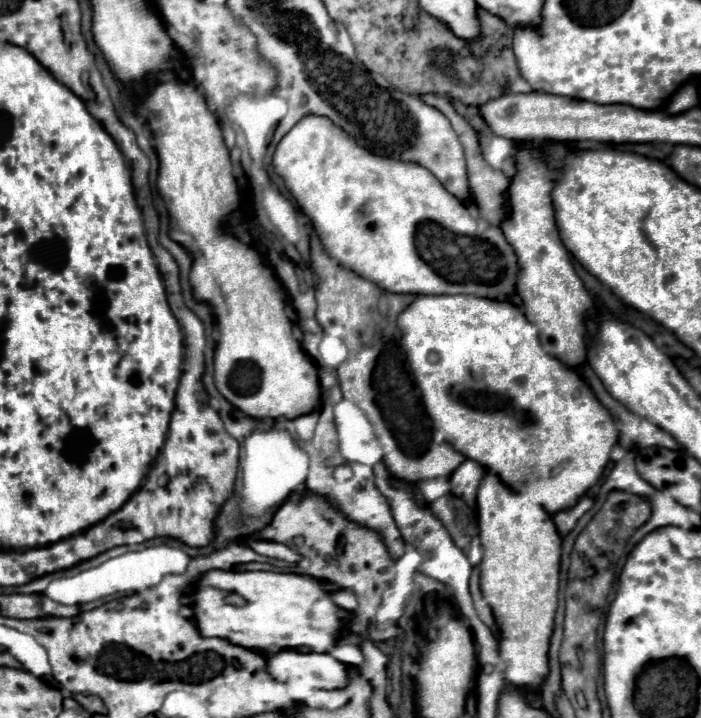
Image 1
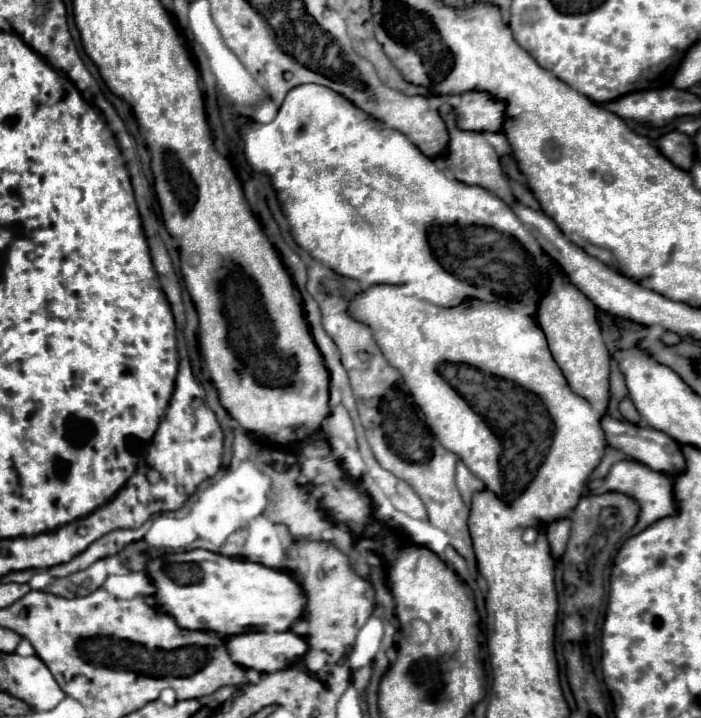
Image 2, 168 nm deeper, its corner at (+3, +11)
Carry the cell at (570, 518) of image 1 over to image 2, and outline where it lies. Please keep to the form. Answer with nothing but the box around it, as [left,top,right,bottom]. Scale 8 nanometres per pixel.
[545,519,571,559]

